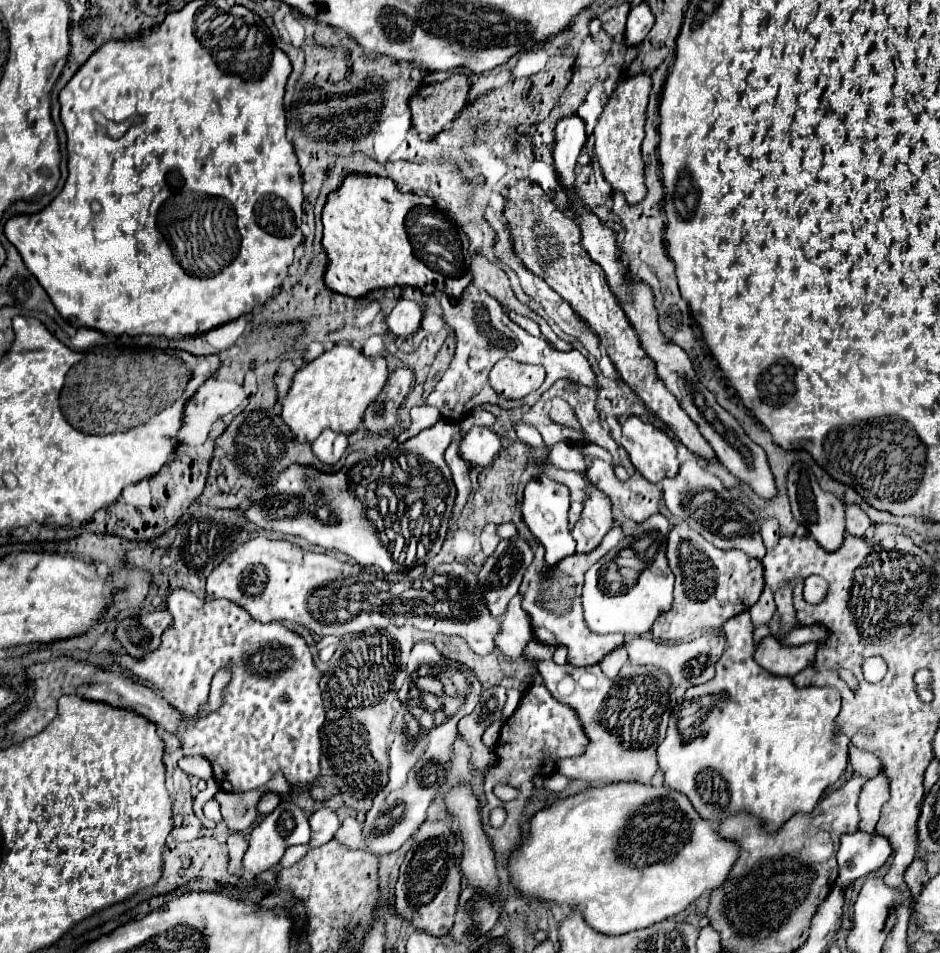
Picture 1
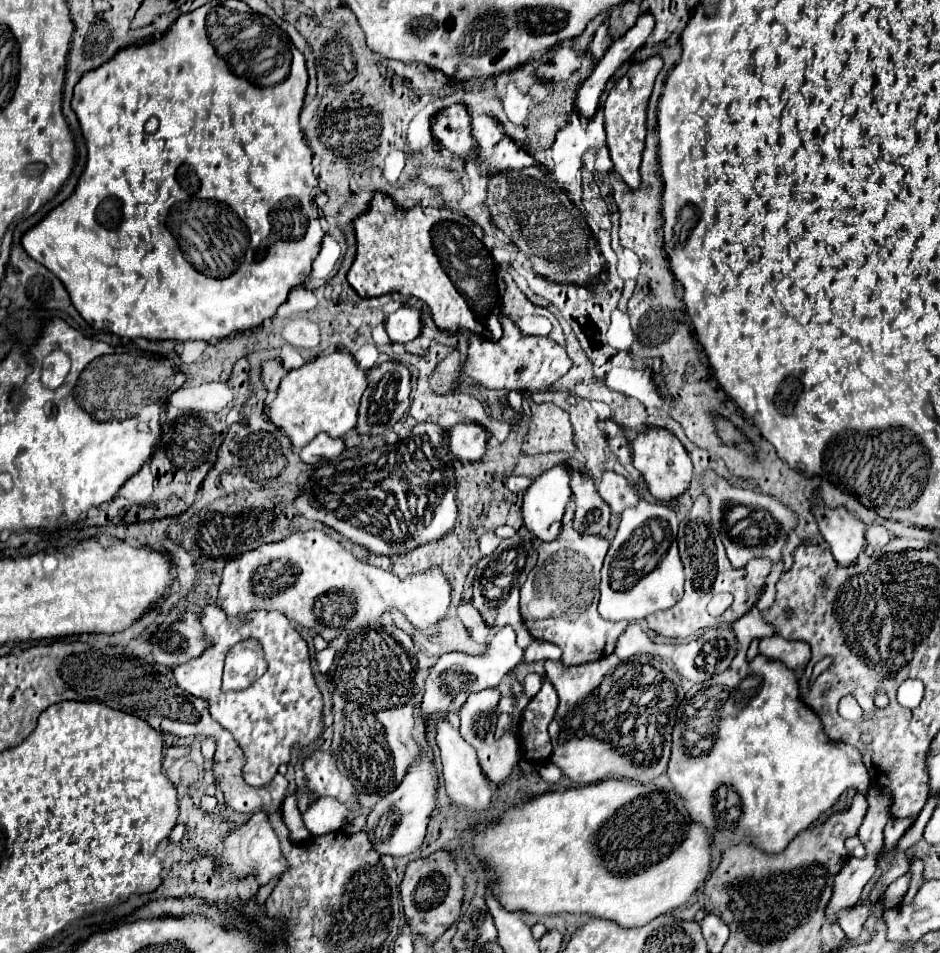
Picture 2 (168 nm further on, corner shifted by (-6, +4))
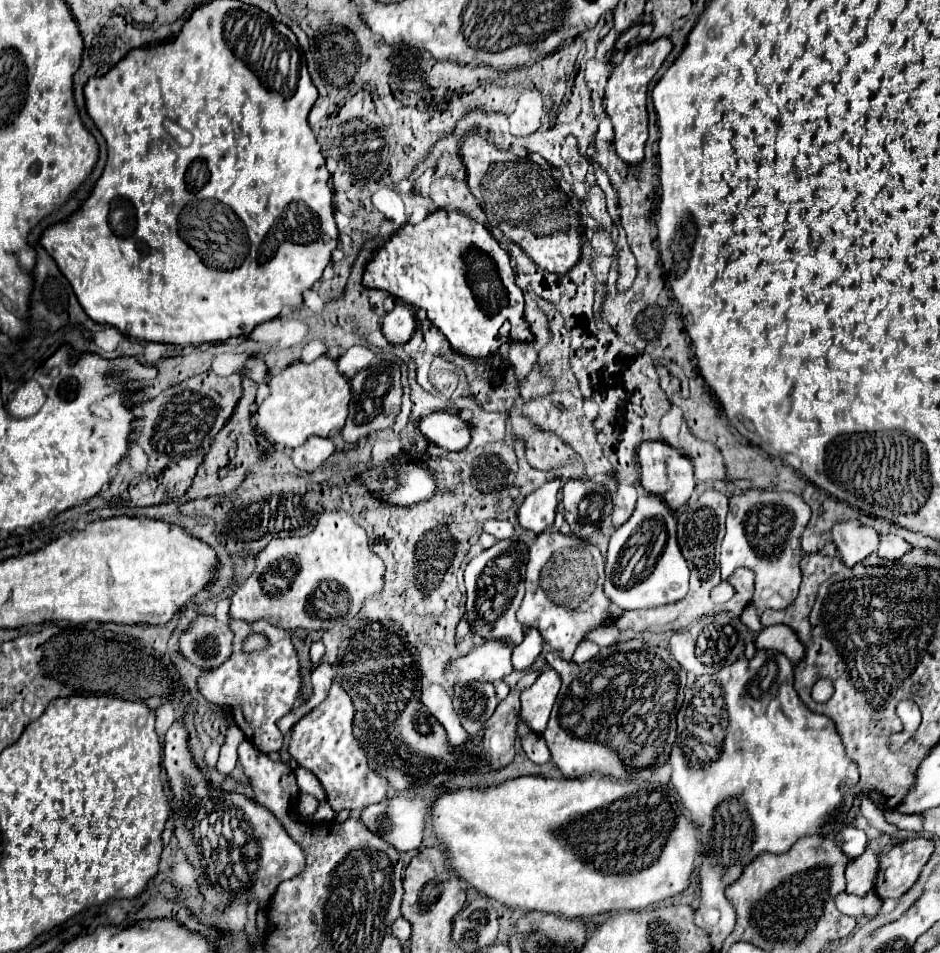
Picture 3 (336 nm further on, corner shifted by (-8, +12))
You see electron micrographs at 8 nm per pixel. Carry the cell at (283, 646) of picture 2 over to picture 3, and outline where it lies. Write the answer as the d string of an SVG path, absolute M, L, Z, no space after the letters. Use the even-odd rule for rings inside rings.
M230 620L230 630L234 634L230 658L222 666L198 676L198 692L204 696L204 700L212 704L230 706L230 714L236 726L246 734L246 738L254 746L258 746L262 754L270 754L274 750L280 750L284 744L284 734L278 728L278 720L294 708L294 702L302 694L300 660L292 644L290 632L280 626L272 626L264 620L252 624L244 620ZM252 632L264 634L270 642L268 648L260 654L242 652L242 640Z

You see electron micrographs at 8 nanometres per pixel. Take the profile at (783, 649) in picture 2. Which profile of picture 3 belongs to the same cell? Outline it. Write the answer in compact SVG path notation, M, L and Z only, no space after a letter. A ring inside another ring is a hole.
M768 626L762 628L762 632L756 636L756 648L758 650L778 650L790 658L792 664L802 662L806 648L794 634L790 626Z

